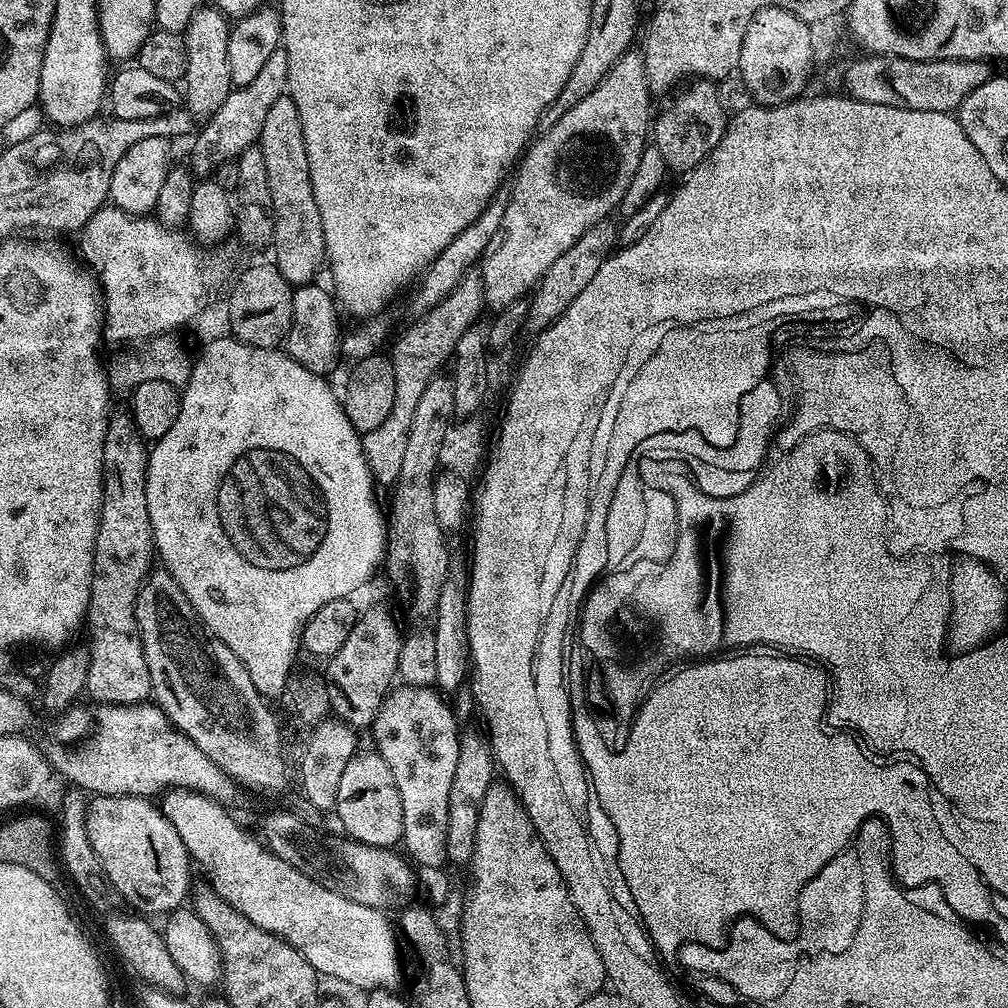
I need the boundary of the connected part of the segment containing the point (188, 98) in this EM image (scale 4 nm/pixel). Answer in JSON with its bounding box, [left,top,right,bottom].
[182,6,234,118]

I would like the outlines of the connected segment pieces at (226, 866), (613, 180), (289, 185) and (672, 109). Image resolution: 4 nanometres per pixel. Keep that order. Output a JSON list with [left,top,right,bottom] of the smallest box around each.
[[158,787,398,990],[482,51,654,310],[258,95,326,285],[654,78,729,174]]

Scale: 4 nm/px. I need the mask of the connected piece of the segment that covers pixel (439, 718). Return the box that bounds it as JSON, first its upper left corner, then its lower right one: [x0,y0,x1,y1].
[370,686,462,868]

